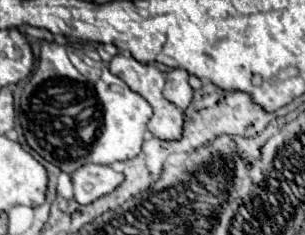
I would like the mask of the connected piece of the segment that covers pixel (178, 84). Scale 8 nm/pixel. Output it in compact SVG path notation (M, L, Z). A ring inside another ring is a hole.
M181 68L167 72L167 84L165 84L163 96L171 104L175 104L179 110L185 110L191 104L191 98L193 98L193 90L191 90L187 80L189 80L189 74Z

